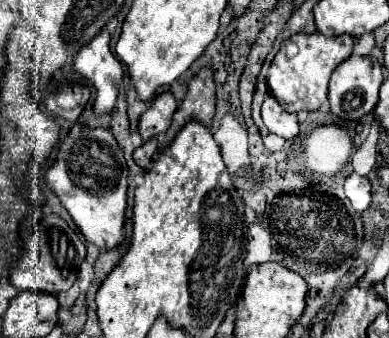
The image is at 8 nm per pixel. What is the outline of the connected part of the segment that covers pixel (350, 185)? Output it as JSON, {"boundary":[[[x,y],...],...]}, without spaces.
{"boundary":[[[353,172],[353,174],[345,180],[345,196],[351,200],[351,206],[353,206],[357,212],[365,212],[365,210],[369,208],[369,204],[371,204],[371,196],[373,196],[369,178],[359,176],[359,174]]]}

